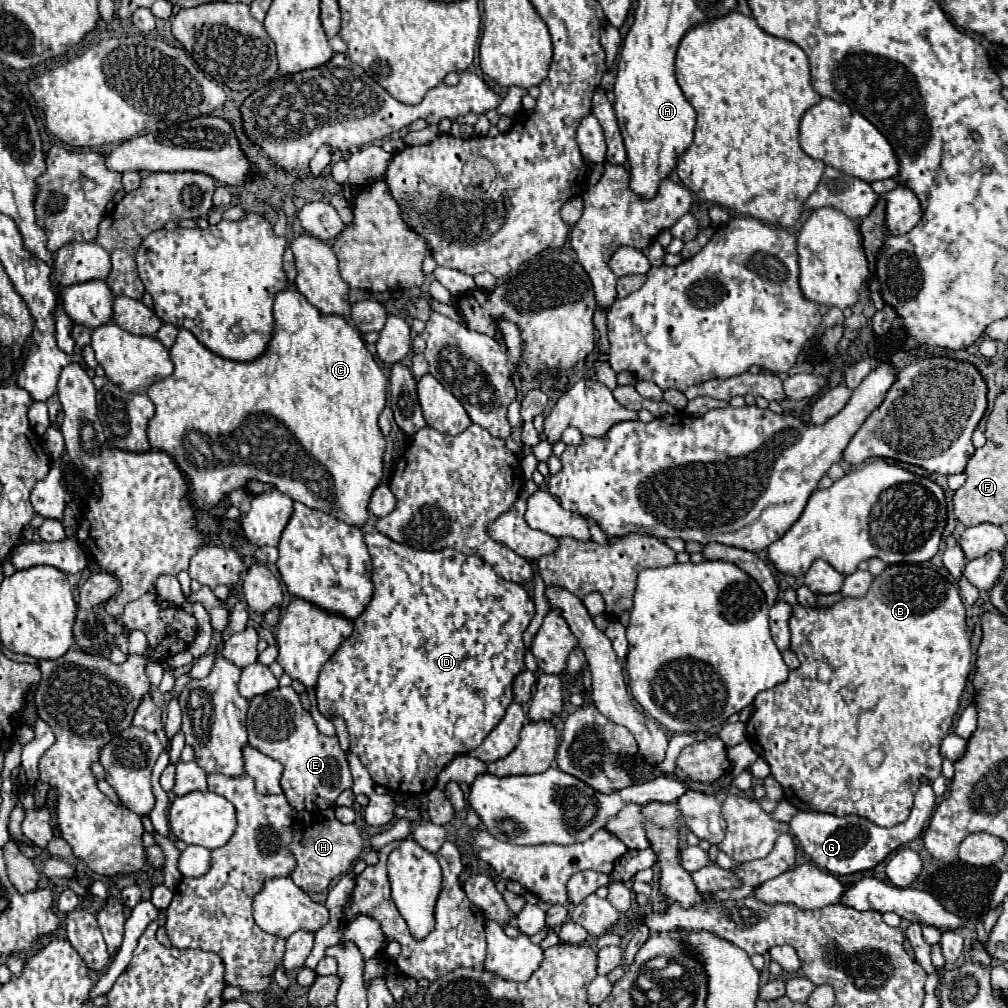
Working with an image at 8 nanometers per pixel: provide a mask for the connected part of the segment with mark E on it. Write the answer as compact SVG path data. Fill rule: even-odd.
M278 688L268 694L254 696L248 708L248 740L250 746L262 754L278 760L284 766L282 788L292 808L302 810L326 810L336 804L342 790L352 788L352 776L344 750L338 744L338 736L324 736L310 712L300 704L298 694L292 688Z

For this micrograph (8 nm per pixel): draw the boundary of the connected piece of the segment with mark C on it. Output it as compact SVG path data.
M282 290L276 296L274 320L276 320L276 326L274 326L274 336L268 344L268 350L264 352L264 356L256 358L254 362L232 362L222 356L216 356L206 346L202 346L190 330L180 328L180 334L178 334L174 346L170 348L174 372L170 376L154 382L146 390L148 398L156 406L156 412L152 416L152 420L148 422L148 430L146 430L148 442L154 450L162 450L162 452L168 452L168 456L172 456L172 460L176 462L180 472L188 478L190 488L208 504L218 504L232 490L242 488L242 486L246 486L248 480L256 478L256 480L274 484L282 494L290 496L296 502L302 502L314 510L328 512L330 516L336 516L338 520L342 520L346 524L362 528L370 516L370 510L368 510L370 496L382 480L382 456L384 456L384 448L386 448L386 438L380 432L378 416L386 404L388 378L376 364L374 356L366 350L364 340L360 338L360 332L356 328L352 328L342 316L322 316L298 290Z

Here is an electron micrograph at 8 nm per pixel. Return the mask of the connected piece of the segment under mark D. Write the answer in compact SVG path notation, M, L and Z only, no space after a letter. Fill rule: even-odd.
M370 532L364 534L364 542L368 546L370 558L372 558L372 582L374 582L374 596L372 602L366 606L360 618L354 620L354 632L340 650L328 660L320 672L318 686L316 686L316 700L318 700L318 710L330 718L334 712L340 714L346 720L348 732L350 732L350 748L352 752L360 758L364 768L370 772L372 780L380 786L384 786L388 792L402 792L402 794L428 794L436 786L438 774L444 770L446 764L450 764L456 756L468 754L476 750L482 740L490 734L490 730L504 718L504 712L508 704L514 700L512 696L512 680L526 670L524 666L524 644L522 644L522 634L530 620L534 618L534 602L526 594L526 590L516 584L508 582L502 576L498 576L490 564L476 556L464 556L452 548L444 548L440 552L424 552L424 550L414 550L406 544L398 544L390 540L388 536L380 532Z

